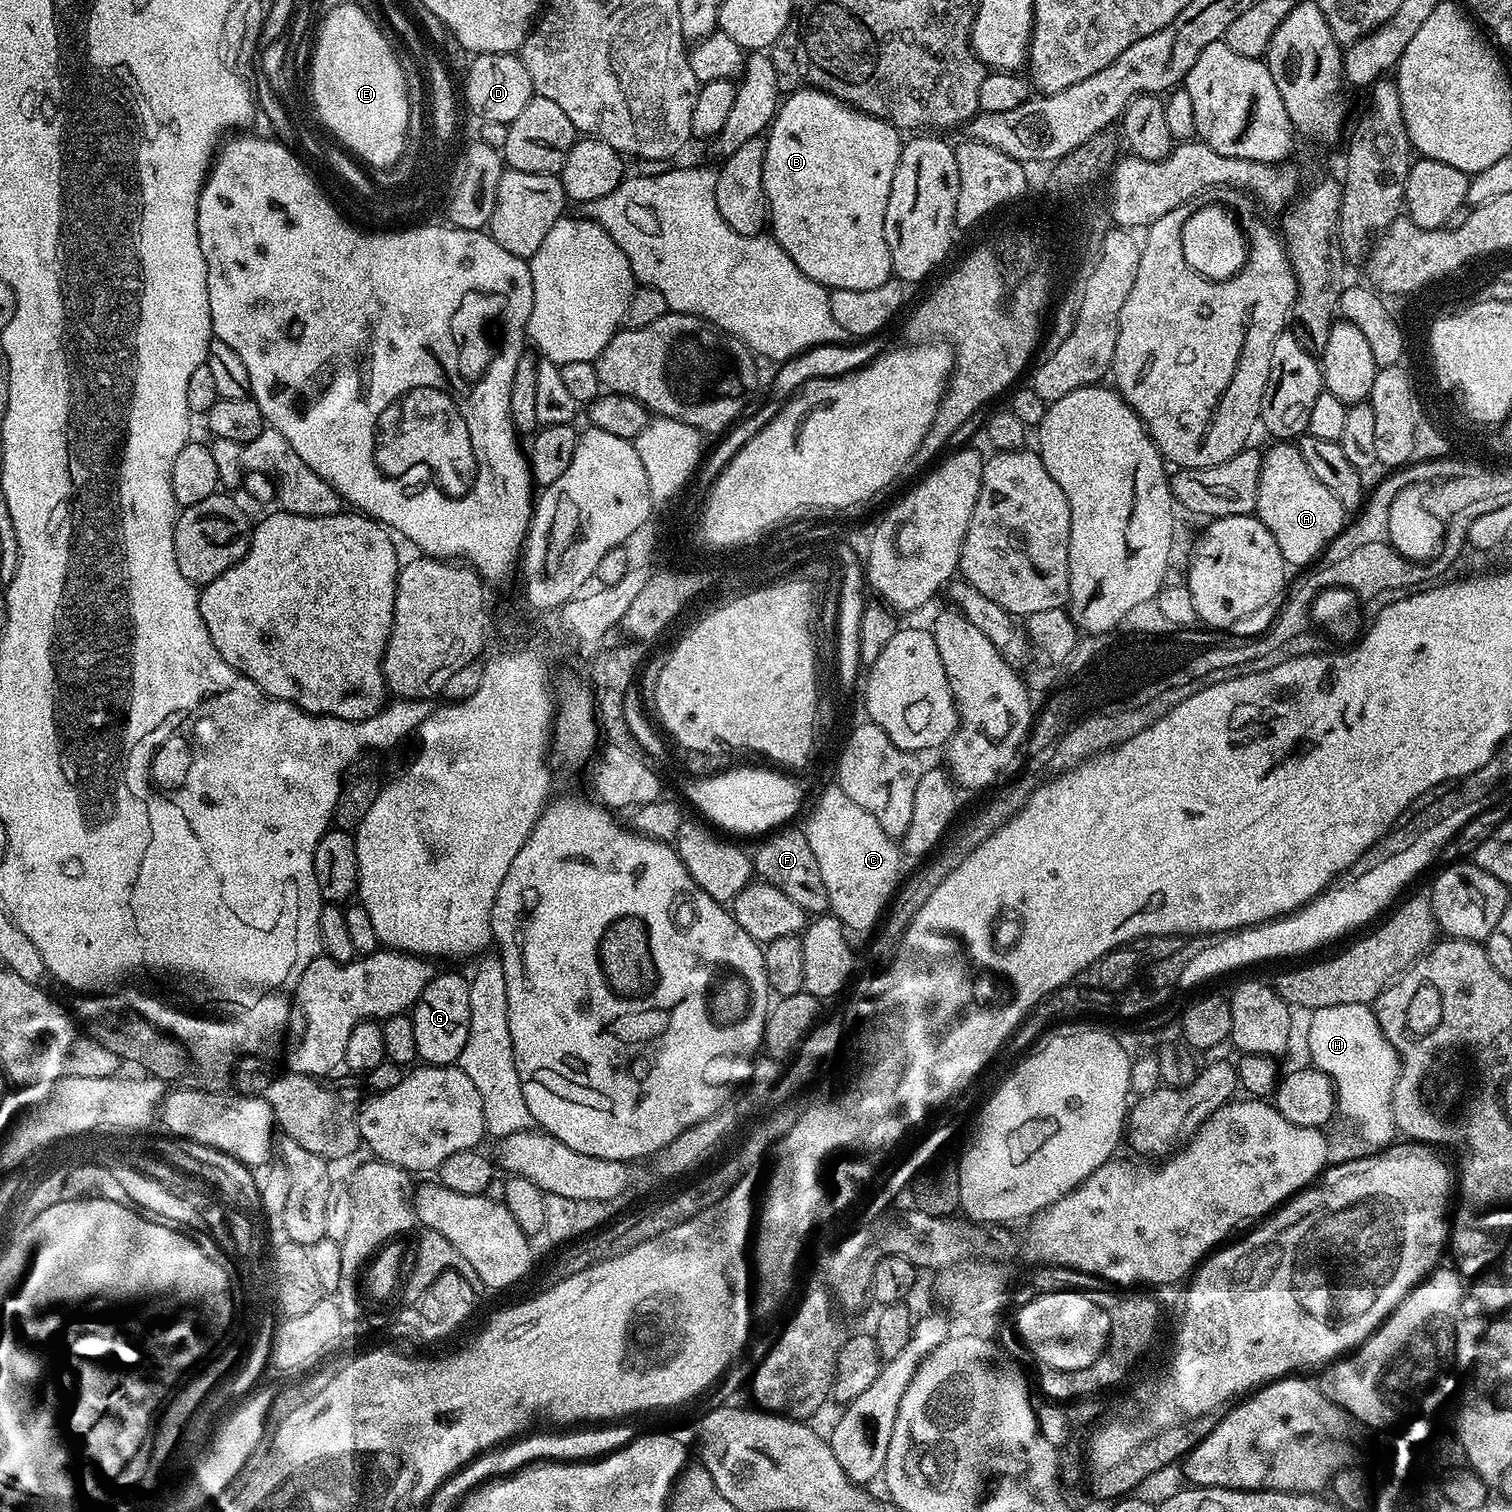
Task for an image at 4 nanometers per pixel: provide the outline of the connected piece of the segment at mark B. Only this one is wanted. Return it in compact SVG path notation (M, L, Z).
M799 88L797 92L789 92L783 97L782 103L776 109L776 117L766 133L764 146L764 169L762 182L764 183L764 199L768 202L768 215L770 217L770 232L777 242L790 254L794 266L806 274L823 288L842 290L874 290L874 286L882 286L893 275L890 250L886 246L884 223L886 222L886 202L890 198L890 186L894 182L894 170L898 166L900 149L902 147L901 133L892 124L879 120L851 104L844 104L834 98L829 92L821 92L818 88Z

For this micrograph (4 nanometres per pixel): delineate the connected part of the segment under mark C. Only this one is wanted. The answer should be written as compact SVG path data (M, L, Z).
M829 783L829 788L820 792L808 821L802 824L806 834L806 842L810 842L810 850L814 858L818 858L818 870L822 870L822 882L826 882L826 894L831 915L839 918L849 933L868 932L881 923L890 901L896 895L896 889L902 883L900 876L900 860L902 861L902 848L893 837L878 826L878 822L867 810L856 803L843 792L839 784Z

